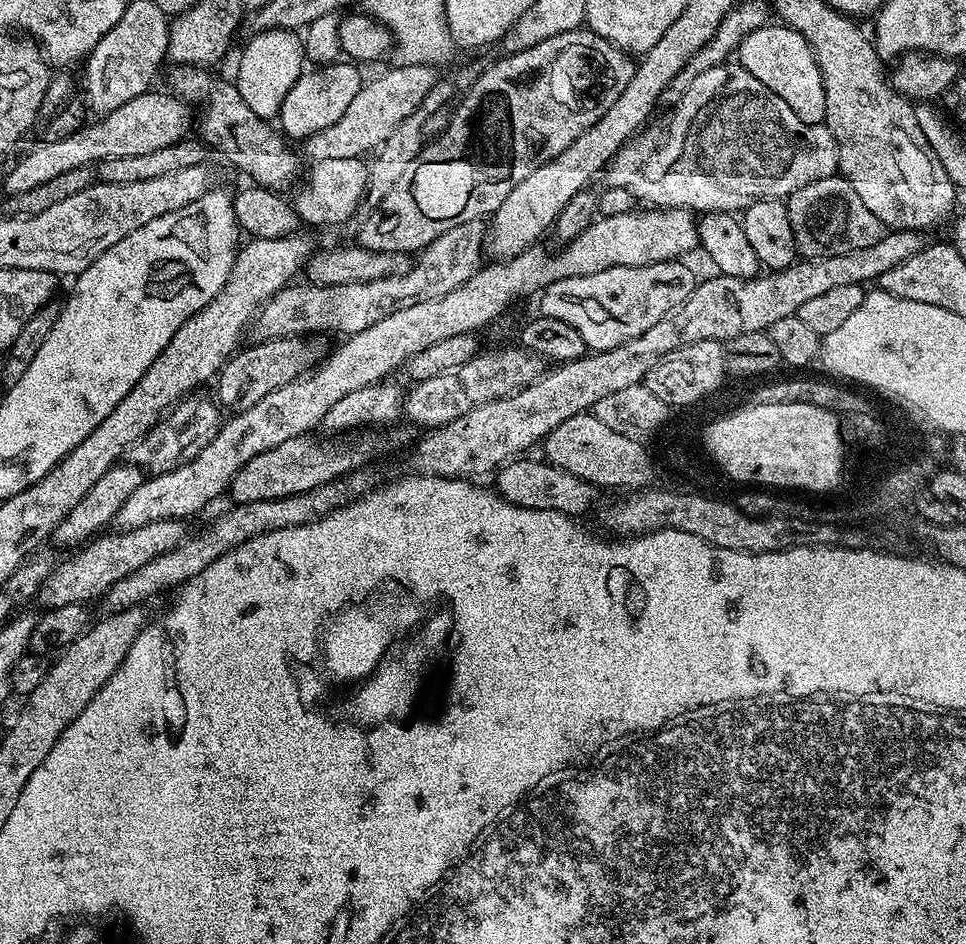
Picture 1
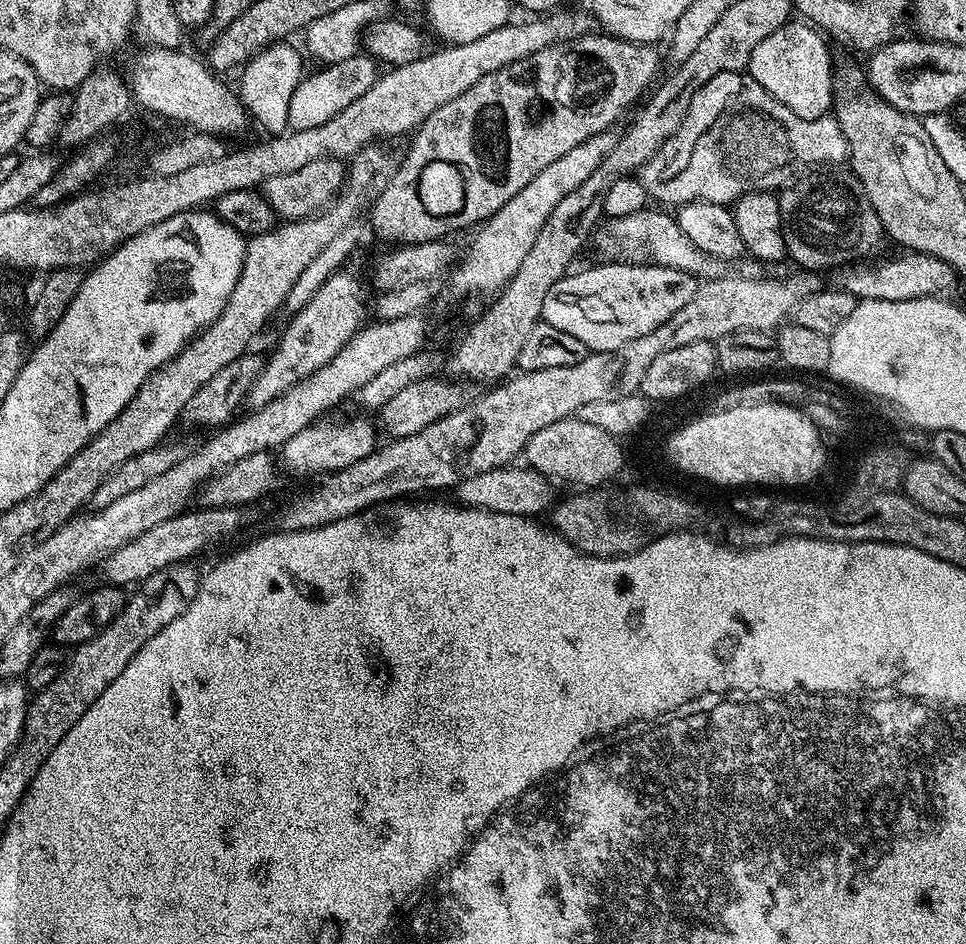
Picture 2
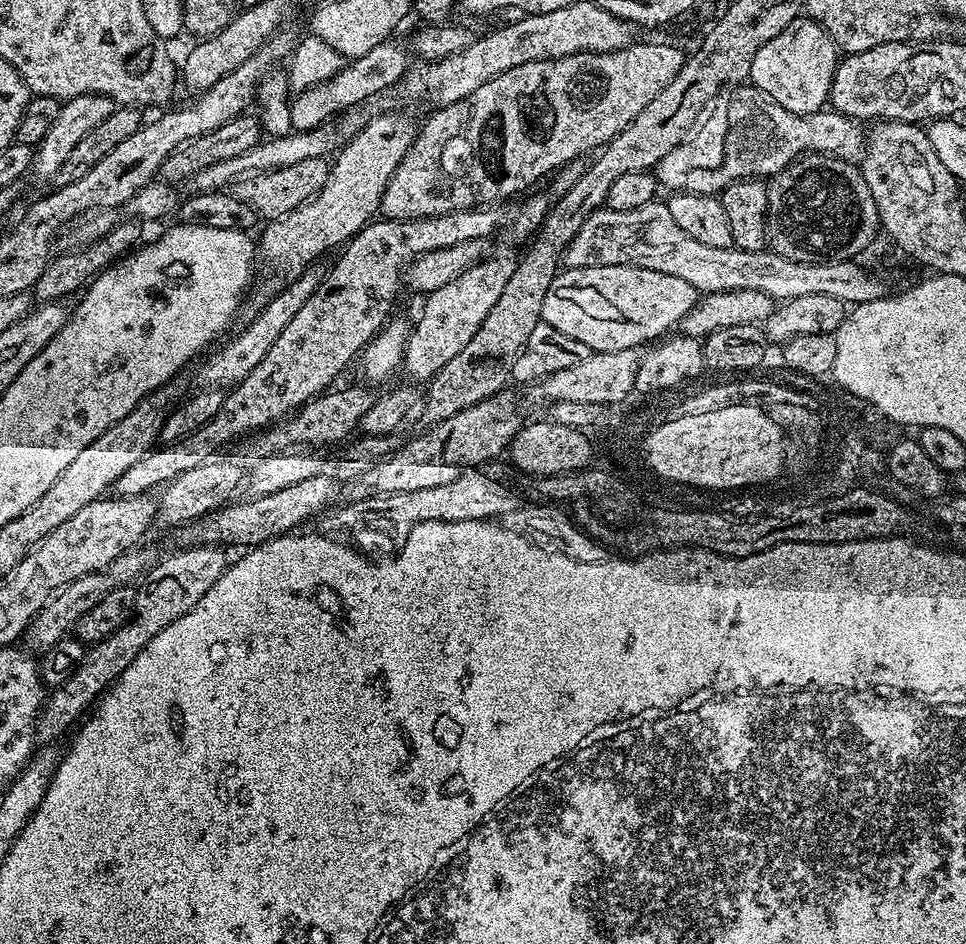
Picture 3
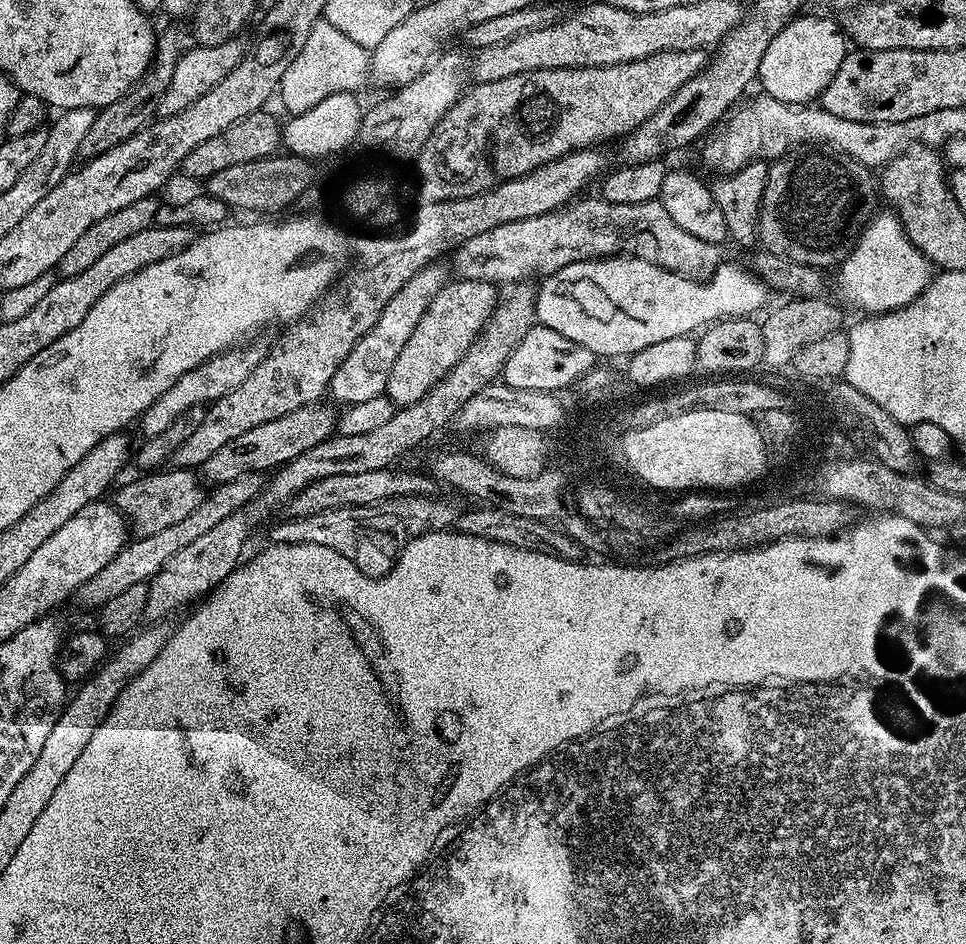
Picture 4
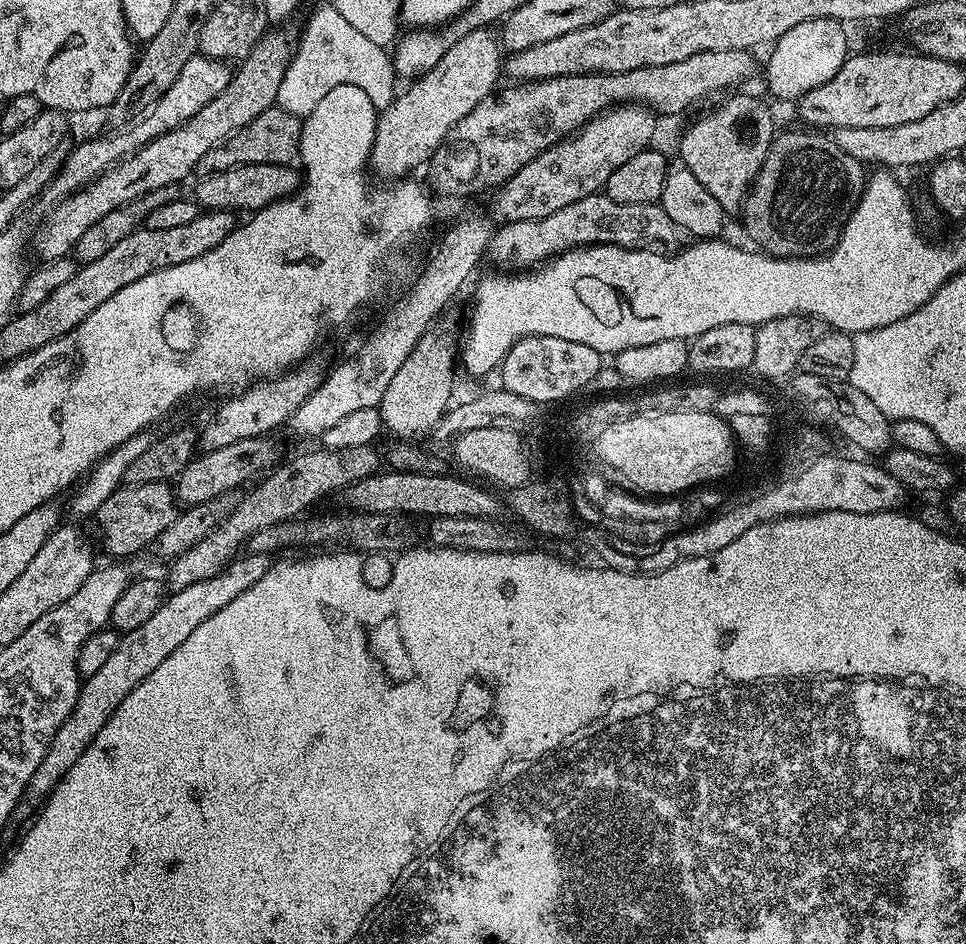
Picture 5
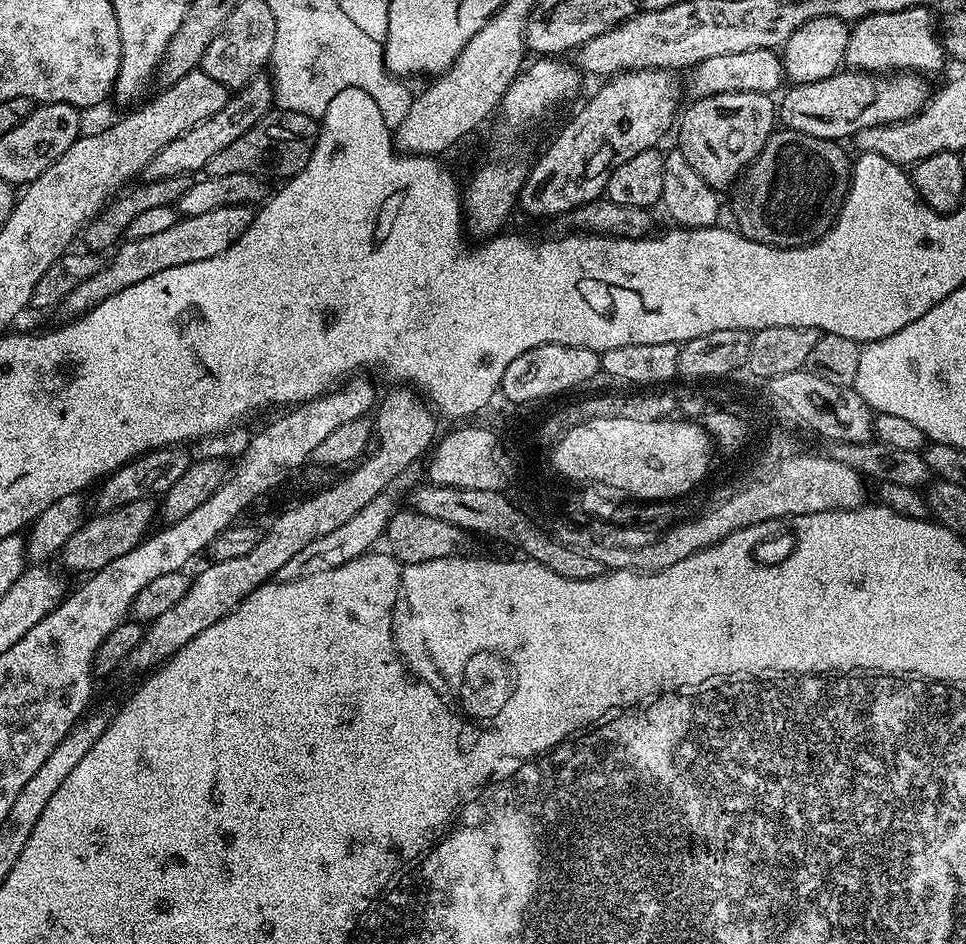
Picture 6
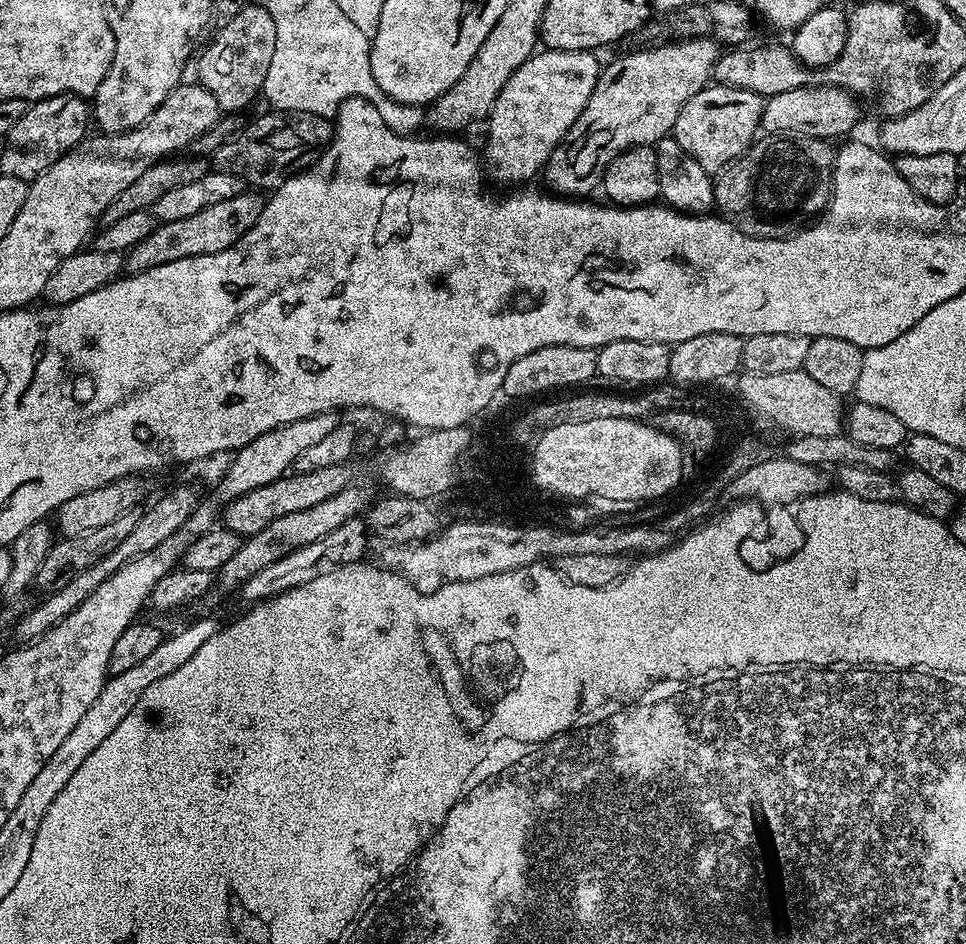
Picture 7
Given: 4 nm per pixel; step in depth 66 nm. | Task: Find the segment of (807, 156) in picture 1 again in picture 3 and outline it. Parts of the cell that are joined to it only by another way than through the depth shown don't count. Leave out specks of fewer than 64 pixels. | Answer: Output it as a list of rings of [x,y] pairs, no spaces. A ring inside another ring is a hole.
[[[744,82],[739,86],[729,87],[727,90],[720,93],[711,105],[710,111],[699,121],[698,127],[689,135],[687,140],[683,140],[680,145],[674,150],[670,150],[670,154],[666,154],[666,158],[662,158],[662,162],[658,162],[654,169],[654,175],[661,189],[668,188],[669,193],[673,192],[693,192],[694,194],[702,194],[703,196],[716,196],[717,194],[729,188],[731,184],[736,184],[739,180],[755,180],[757,178],[771,178],[777,176],[784,171],[789,164],[795,160],[801,159],[808,154],[831,154],[840,160],[851,160],[859,162],[864,158],[864,146],[866,143],[866,132],[857,121],[851,120],[849,116],[844,116],[842,113],[835,110],[821,110],[811,112],[809,116],[799,116],[790,110],[786,110],[778,102],[774,102],[768,97],[761,88],[753,86],[751,83]]]

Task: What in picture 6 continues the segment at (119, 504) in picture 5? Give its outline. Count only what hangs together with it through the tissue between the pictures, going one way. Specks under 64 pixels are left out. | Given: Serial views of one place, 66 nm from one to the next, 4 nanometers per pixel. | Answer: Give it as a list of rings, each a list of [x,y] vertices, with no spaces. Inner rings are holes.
[[[151,499],[126,502],[126,506],[118,506],[109,512],[101,512],[85,519],[84,525],[71,536],[58,553],[61,560],[72,572],[91,574],[102,570],[102,566],[110,566],[114,558],[122,558],[122,554],[130,554],[140,545],[141,540],[153,531],[152,519],[158,516],[158,508]]]

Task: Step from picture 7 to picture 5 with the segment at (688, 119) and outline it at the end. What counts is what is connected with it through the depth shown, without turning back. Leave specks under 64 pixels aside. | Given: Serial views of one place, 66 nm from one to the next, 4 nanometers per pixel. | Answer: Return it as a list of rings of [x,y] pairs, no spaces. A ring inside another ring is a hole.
[[[732,96],[685,130],[678,160],[710,190],[725,214],[739,213],[773,139],[771,110],[756,96]]]

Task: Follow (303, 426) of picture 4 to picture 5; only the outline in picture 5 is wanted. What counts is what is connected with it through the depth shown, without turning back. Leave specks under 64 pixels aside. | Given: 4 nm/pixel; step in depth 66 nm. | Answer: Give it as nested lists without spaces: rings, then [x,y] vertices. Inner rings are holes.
[[[255,436],[242,442],[233,442],[231,446],[222,446],[222,450],[200,452],[193,455],[192,461],[176,477],[176,499],[184,506],[219,500],[227,497],[227,492],[232,492],[235,488],[243,489],[253,478],[275,468],[277,463],[276,444],[268,436]]]

